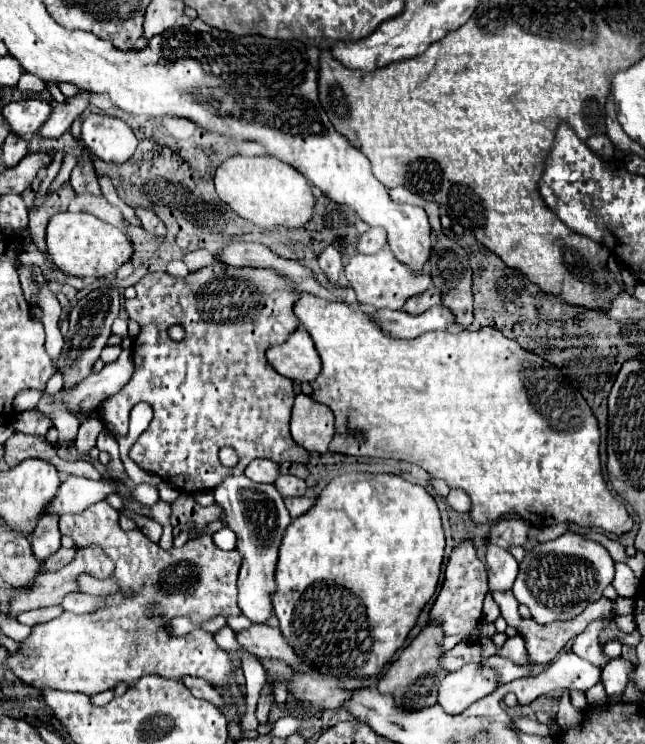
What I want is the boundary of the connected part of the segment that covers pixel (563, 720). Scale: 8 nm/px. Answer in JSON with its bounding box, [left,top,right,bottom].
[556,690,580,728]

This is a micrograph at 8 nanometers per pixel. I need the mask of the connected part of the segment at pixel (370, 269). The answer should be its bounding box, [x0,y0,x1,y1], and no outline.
[344,248,432,310]

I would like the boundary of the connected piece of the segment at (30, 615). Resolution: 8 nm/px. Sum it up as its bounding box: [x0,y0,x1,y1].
[16,606,64,626]

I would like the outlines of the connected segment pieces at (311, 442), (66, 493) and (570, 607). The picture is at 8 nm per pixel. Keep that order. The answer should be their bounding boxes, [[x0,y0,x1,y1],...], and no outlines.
[[290,394,334,452],[44,474,118,516],[516,532,614,624]]

